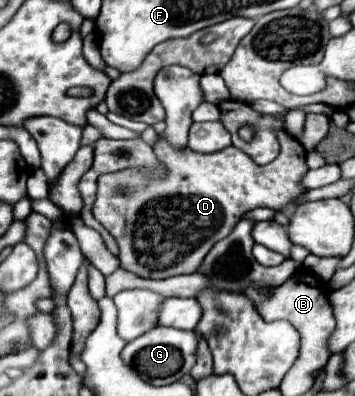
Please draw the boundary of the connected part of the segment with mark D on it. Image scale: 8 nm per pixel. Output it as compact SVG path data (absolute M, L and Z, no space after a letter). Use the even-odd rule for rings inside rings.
M282 132L280 136L280 154L266 166L258 166L256 162L252 162L252 158L248 158L242 150L230 146L224 148L220 152L214 154L198 154L192 152L190 148L184 150L174 150L172 146L168 146L168 142L160 136L158 144L154 146L154 154L158 158L158 162L164 164L166 168L166 178L154 178L150 174L146 174L146 170L142 168L128 168L122 172L114 172L114 174L104 174L97 181L96 202L92 206L92 214L98 218L98 222L102 226L108 228L108 232L114 236L114 240L120 246L120 268L138 274L140 278L154 278L154 280L162 280L162 278L170 278L170 276L178 276L178 274L192 274L200 268L204 256L210 252L210 248L226 238L232 228L234 222L238 222L246 212L254 210L254 208L274 208L274 210L282 210L286 208L294 198L298 198L304 188L300 186L302 176L306 174L306 150L302 148L302 144L288 136L286 132ZM110 180L120 180L118 186L126 186L128 192L132 194L122 194L116 190L110 190ZM152 204L160 204L156 208L152 208L152 224L148 224L148 206Z

